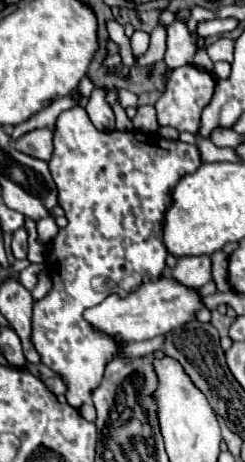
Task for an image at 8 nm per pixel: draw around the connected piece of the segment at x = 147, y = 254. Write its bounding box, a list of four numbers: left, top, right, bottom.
[30,106,202,410]

